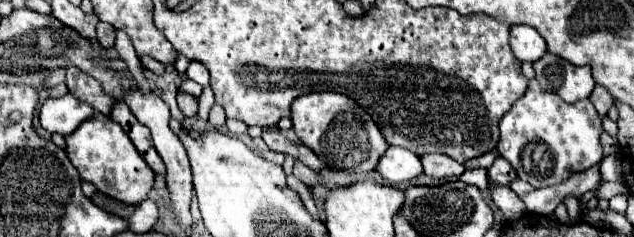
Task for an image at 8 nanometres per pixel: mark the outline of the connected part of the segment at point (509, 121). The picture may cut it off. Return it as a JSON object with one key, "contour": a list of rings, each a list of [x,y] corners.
{"contour":[[[529,80],[529,88],[527,88],[525,96],[519,98],[511,106],[511,110],[501,118],[499,130],[501,130],[501,140],[497,144],[497,152],[511,162],[511,166],[515,168],[515,172],[521,180],[525,180],[537,188],[559,184],[559,182],[567,180],[573,172],[589,170],[601,160],[599,136],[603,132],[603,126],[601,126],[601,118],[599,118],[595,106],[589,100],[579,100],[575,104],[567,104],[557,94],[543,90],[537,80]]]}

